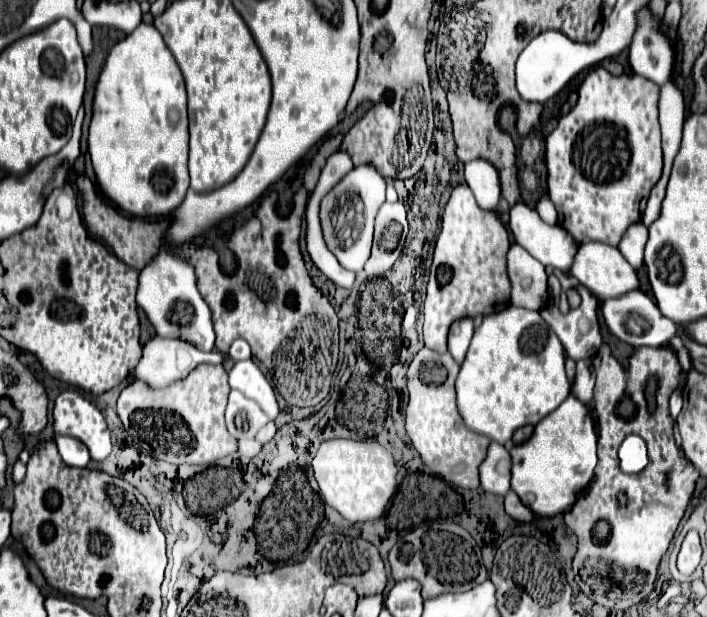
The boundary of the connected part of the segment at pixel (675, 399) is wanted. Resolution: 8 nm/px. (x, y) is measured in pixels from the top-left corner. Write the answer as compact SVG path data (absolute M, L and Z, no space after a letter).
M678 388L670 396L669 410L671 417L675 421L683 406L682 391Z

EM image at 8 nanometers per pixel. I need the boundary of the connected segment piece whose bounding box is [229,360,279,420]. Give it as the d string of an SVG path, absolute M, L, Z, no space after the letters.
M241 360L231 368L229 386L241 390L247 398L253 398L269 418L277 418L279 404L275 398L275 388L269 384L265 374L253 360Z

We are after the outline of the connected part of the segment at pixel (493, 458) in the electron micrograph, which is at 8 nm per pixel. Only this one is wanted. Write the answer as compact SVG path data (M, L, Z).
M491 442L487 458L481 464L481 488L491 494L505 496L509 490L509 468L511 468L511 456L499 442Z

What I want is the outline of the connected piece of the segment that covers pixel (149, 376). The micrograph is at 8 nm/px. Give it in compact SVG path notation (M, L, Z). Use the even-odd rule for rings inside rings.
M155 336L155 338L151 338L143 346L143 356L141 356L139 364L135 366L135 370L129 374L129 382L141 380L149 388L167 388L173 382L183 380L199 364L221 364L221 362L223 362L223 354L217 352L217 350L203 352L203 350L195 348L193 344L189 344L189 342L175 340L175 338L159 338L159 336Z

